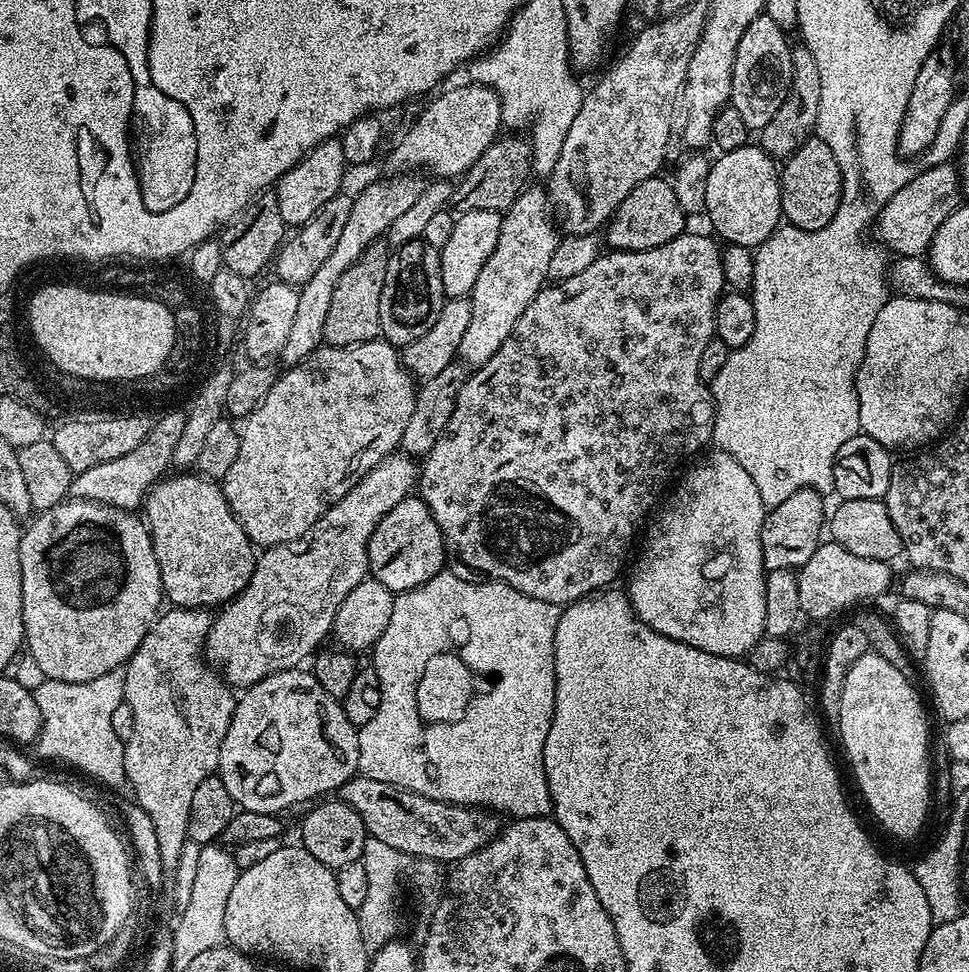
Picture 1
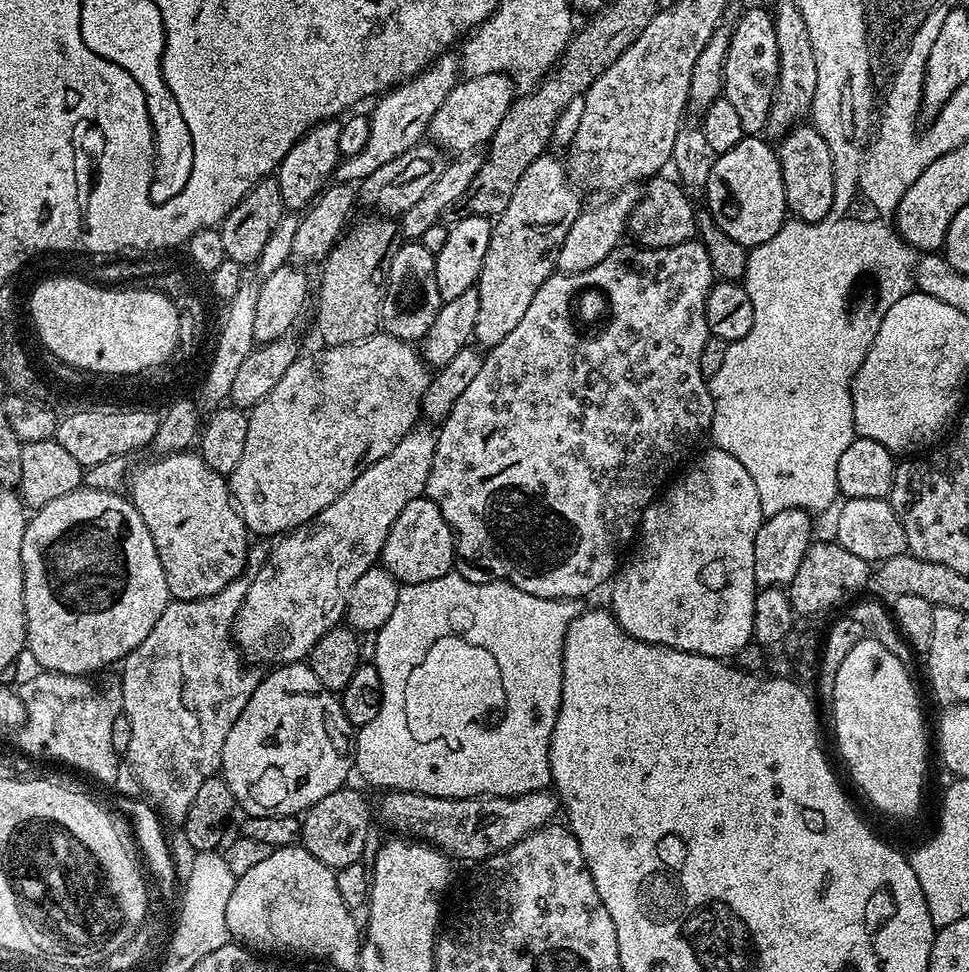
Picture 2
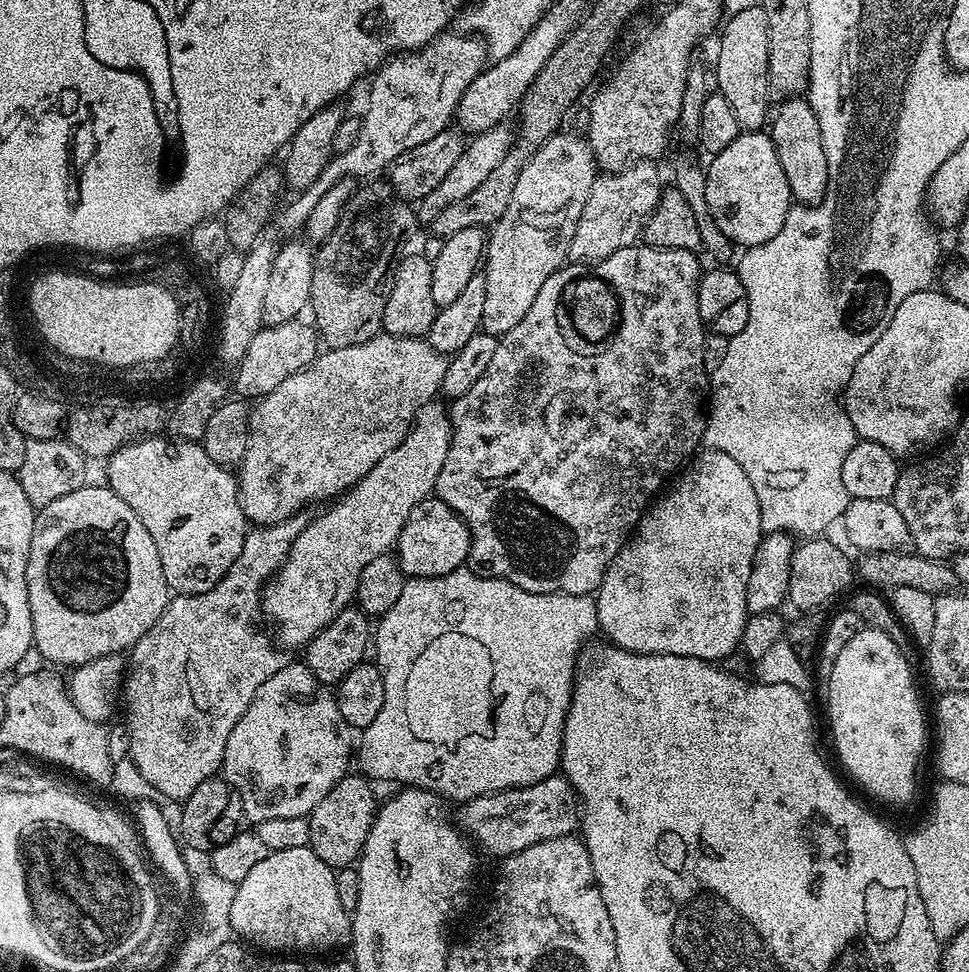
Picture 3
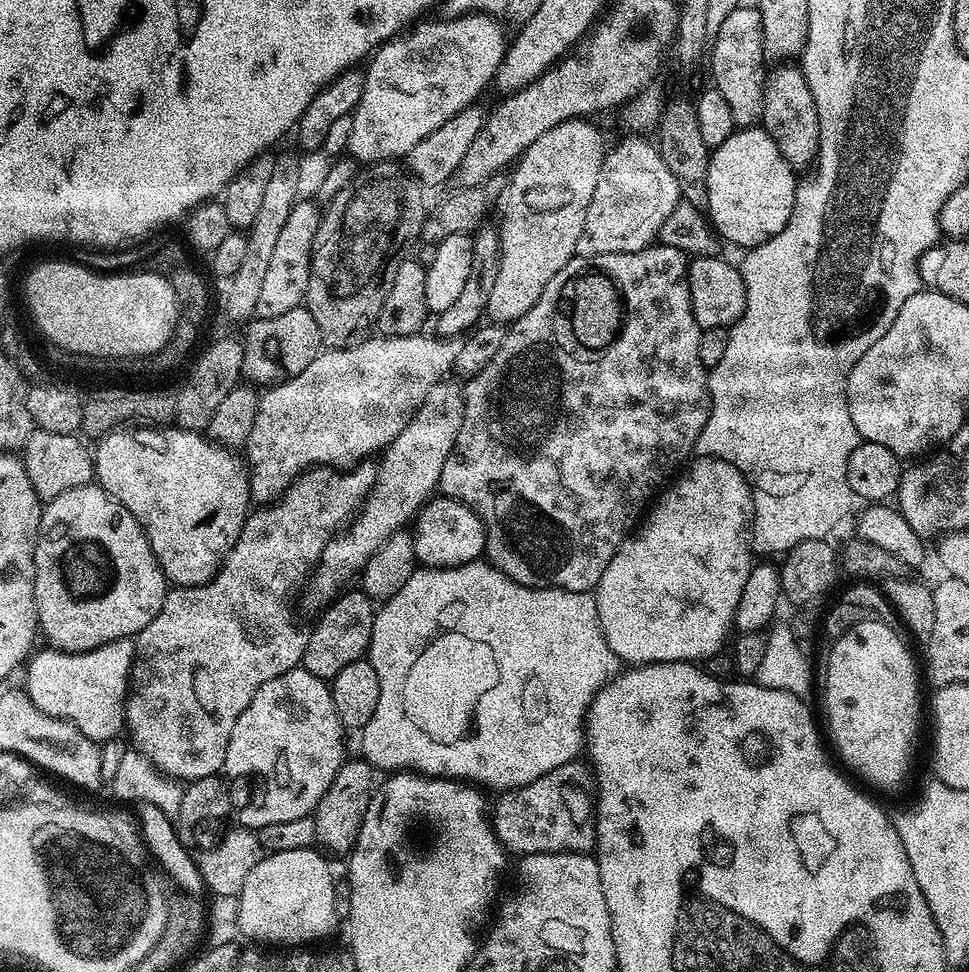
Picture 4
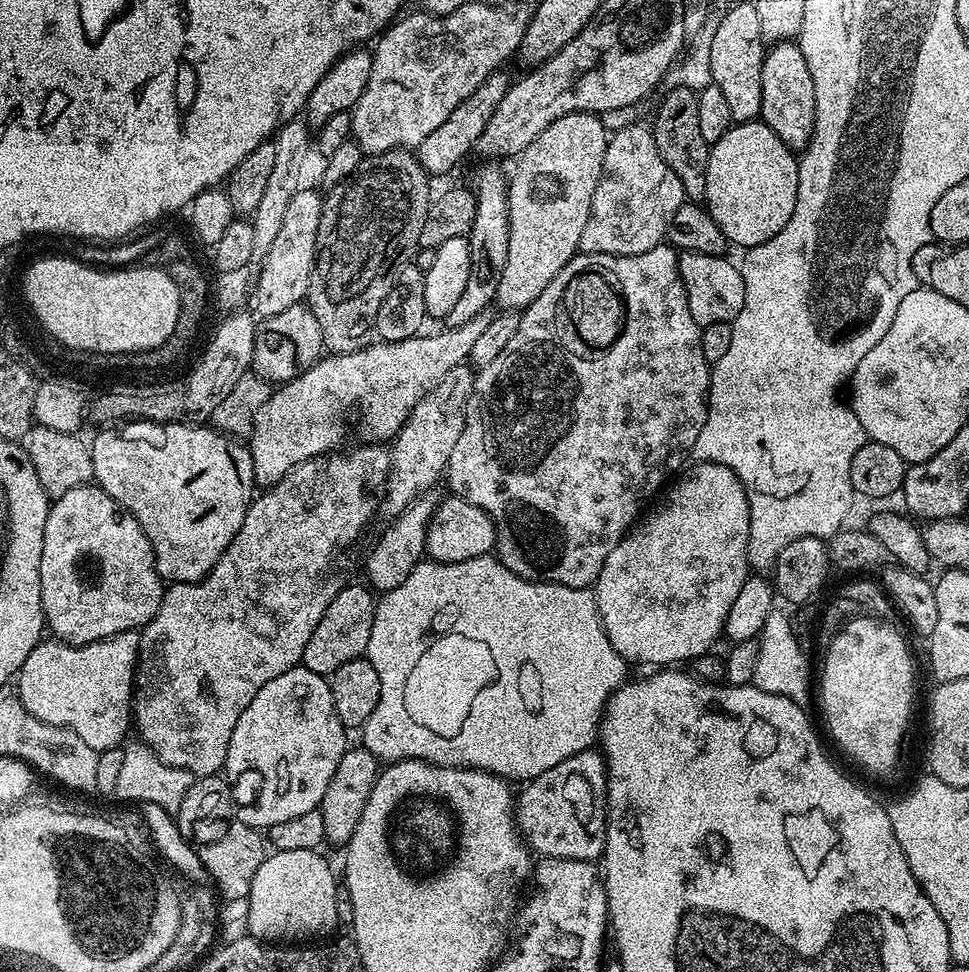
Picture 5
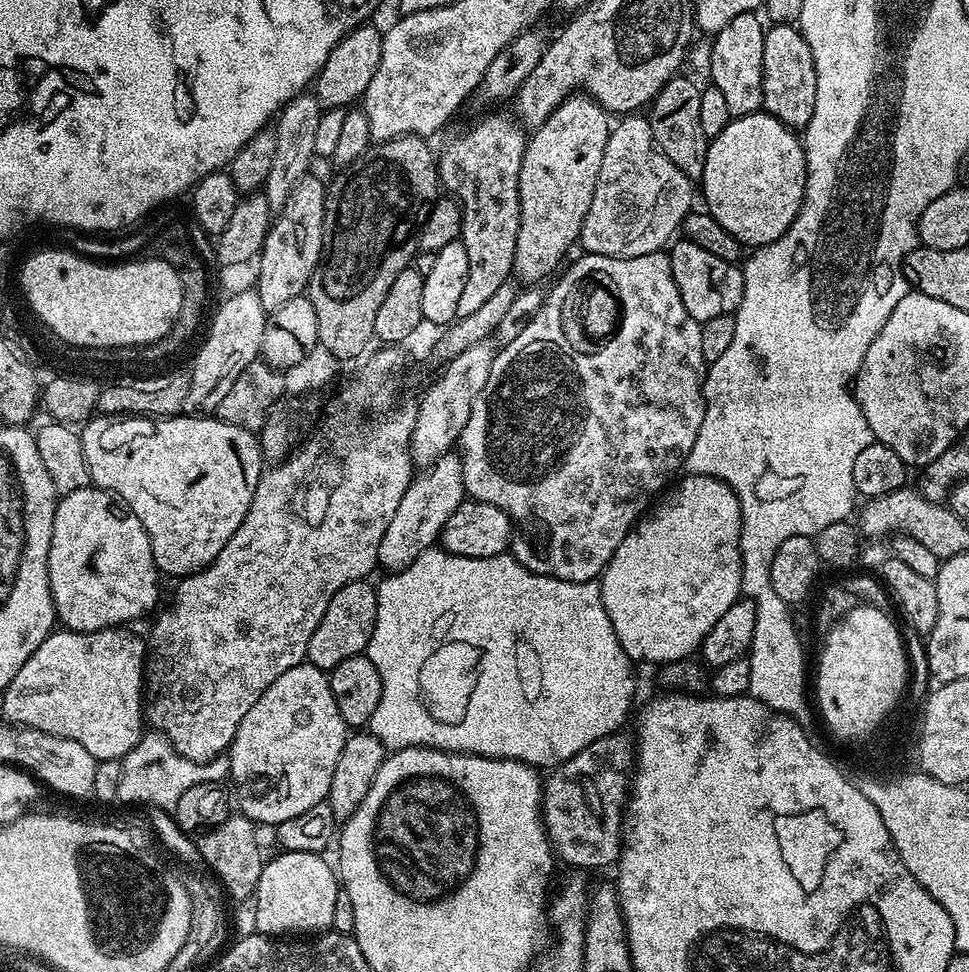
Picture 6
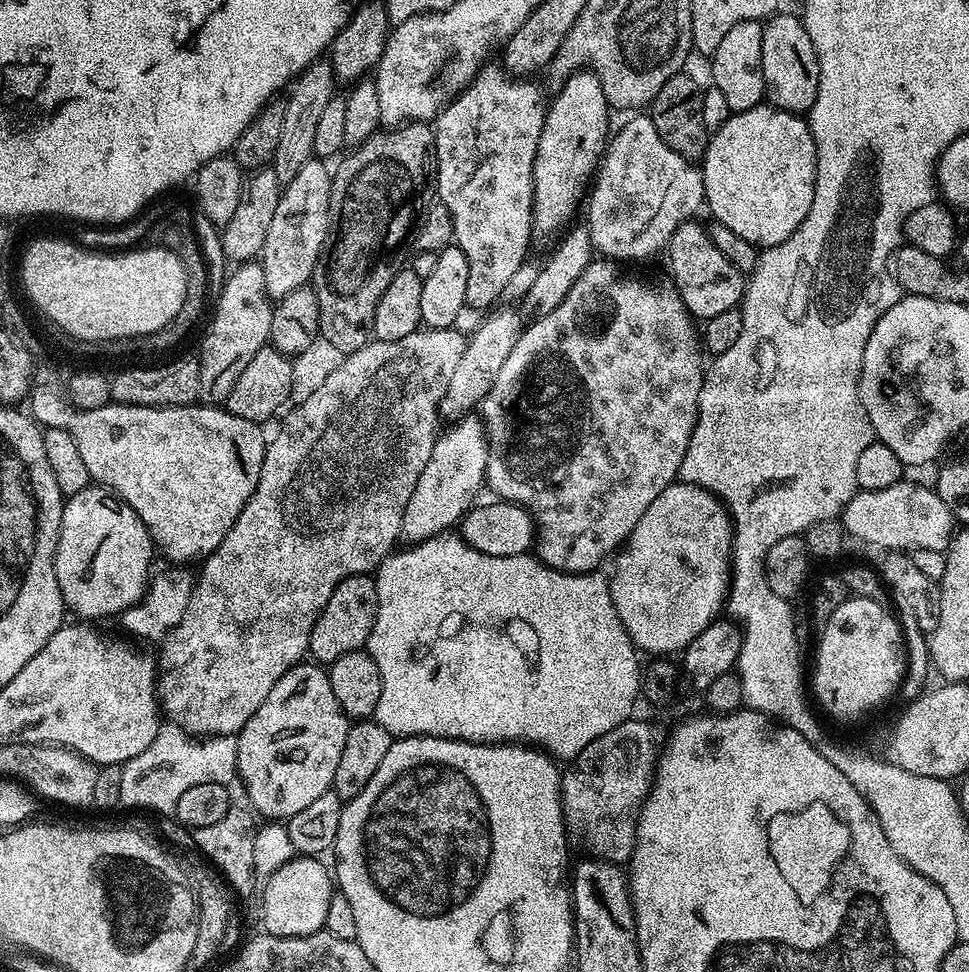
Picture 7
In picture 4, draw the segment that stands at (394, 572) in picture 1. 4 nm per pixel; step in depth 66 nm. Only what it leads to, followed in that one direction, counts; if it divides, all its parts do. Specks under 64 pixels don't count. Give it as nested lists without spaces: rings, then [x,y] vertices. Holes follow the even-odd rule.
[[[443,494],[437,495],[435,498],[429,498],[422,505],[414,517],[410,535],[417,561],[426,568],[457,568],[460,564],[470,564],[479,561],[484,556],[483,522],[474,514],[474,510],[470,510],[462,502],[458,502],[454,498]]]

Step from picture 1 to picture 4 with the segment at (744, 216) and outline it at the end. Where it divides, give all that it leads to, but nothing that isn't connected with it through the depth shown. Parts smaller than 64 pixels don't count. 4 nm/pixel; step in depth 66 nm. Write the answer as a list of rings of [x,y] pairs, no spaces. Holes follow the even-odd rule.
[[[763,127],[739,129],[733,136],[726,138],[722,146],[711,149],[708,158],[708,207],[706,215],[721,241],[729,240],[737,244],[741,250],[757,248],[762,242],[774,238],[790,222],[790,210],[794,210],[796,197],[797,173],[782,158],[778,146],[774,146],[774,138],[764,131]]]

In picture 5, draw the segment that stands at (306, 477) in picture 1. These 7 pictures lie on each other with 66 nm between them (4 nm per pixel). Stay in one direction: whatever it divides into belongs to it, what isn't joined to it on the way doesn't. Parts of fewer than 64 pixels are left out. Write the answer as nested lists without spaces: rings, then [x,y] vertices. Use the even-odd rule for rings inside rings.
[[[483,311],[470,322],[433,336],[421,334],[398,342],[369,343],[356,352],[328,354],[287,384],[279,385],[258,410],[252,427],[250,447],[257,485],[277,484],[294,466],[339,449],[348,432],[348,415],[356,403],[360,403],[359,439],[391,441],[414,406],[442,382],[447,372],[468,360],[475,340],[491,321],[492,316]]]

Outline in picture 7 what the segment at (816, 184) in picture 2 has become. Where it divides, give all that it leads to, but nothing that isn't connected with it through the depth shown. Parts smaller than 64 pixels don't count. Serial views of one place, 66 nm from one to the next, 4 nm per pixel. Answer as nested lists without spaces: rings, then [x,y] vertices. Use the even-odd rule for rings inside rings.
[[[773,15],[764,24],[762,70],[764,71],[766,100],[773,108],[807,114],[812,111],[814,102],[818,98],[820,85],[818,54],[814,50],[814,42],[810,42],[810,34],[806,30],[803,19],[799,15],[780,15]]]

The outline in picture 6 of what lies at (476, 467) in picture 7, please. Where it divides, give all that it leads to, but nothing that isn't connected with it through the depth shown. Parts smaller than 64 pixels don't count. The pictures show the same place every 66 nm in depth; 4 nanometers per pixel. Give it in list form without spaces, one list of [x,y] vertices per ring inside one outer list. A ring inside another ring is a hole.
[[[455,451],[438,457],[421,472],[424,472],[421,476],[420,473],[413,475],[406,494],[402,494],[402,502],[398,502],[398,510],[394,510],[394,518],[390,518],[390,526],[386,526],[386,534],[382,534],[376,562],[385,573],[401,572],[418,558],[418,554],[433,547],[439,541],[440,531],[446,526],[450,514],[454,514],[466,499],[462,462]]]

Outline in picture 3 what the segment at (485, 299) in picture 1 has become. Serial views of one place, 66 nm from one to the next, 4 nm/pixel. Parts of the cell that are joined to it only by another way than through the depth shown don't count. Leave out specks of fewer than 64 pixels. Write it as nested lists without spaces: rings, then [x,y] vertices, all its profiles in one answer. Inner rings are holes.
[[[561,130],[551,136],[544,145],[522,166],[518,182],[514,185],[514,194],[510,194],[510,203],[506,205],[506,214],[491,225],[486,236],[486,251],[482,261],[482,271],[486,278],[486,302],[482,305],[481,329],[490,336],[505,336],[522,318],[526,318],[542,282],[550,278],[559,268],[565,267],[570,250],[570,238],[574,238],[574,226],[586,210],[586,198],[592,193],[592,183],[598,175],[596,156],[583,135]]]

